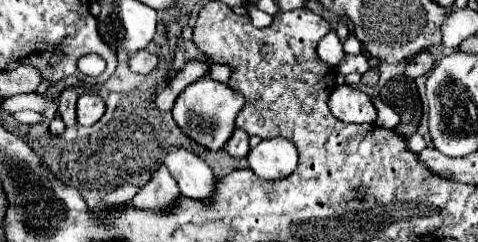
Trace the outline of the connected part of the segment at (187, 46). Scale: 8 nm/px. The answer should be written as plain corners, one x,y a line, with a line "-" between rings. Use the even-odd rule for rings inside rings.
177,36
177,46
175,46
175,56
173,56
171,70
167,72
165,78
161,78
161,82
159,82
157,88
153,90
153,96
155,96
157,92
161,92
163,88
167,88
167,86
171,84
171,80
175,78
175,74
177,74
187,62
191,62
191,60
199,60
199,62
203,62
203,64
209,64
209,56
205,56
205,54
197,48
197,44
195,44
193,40
183,40
181,36

